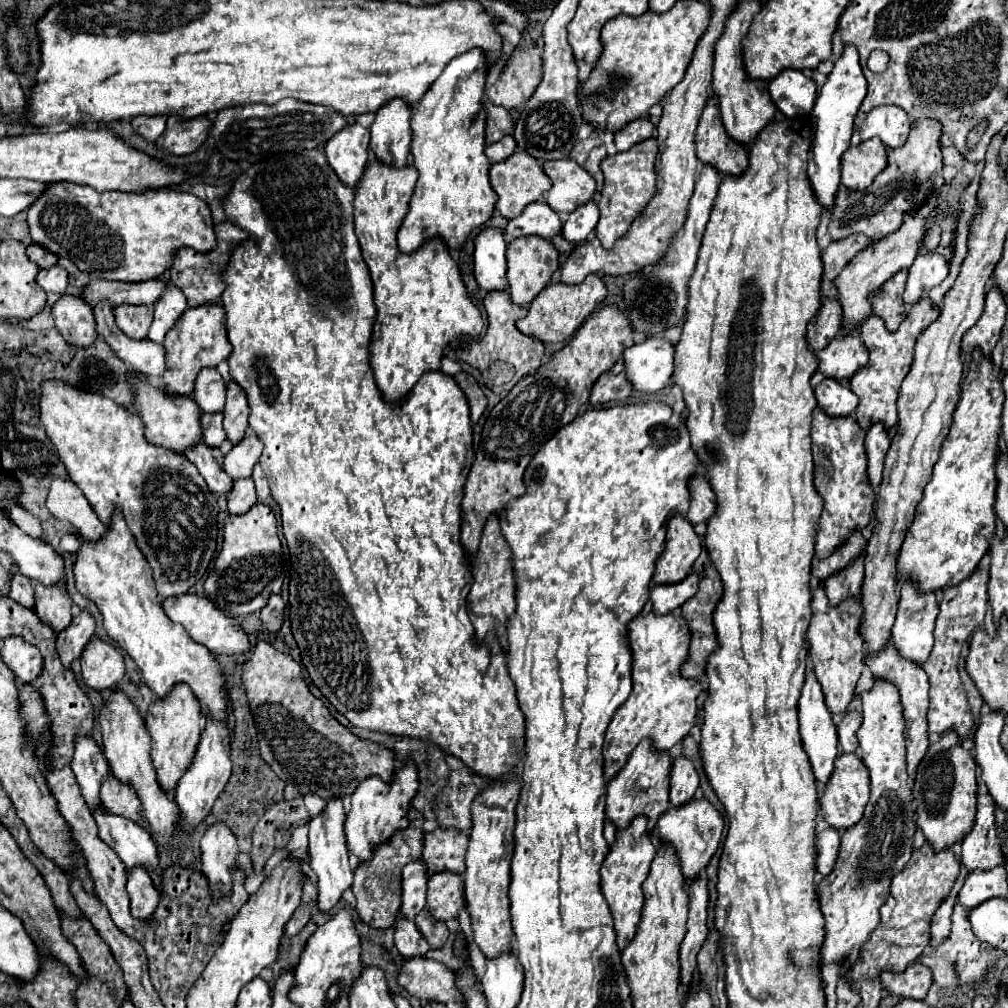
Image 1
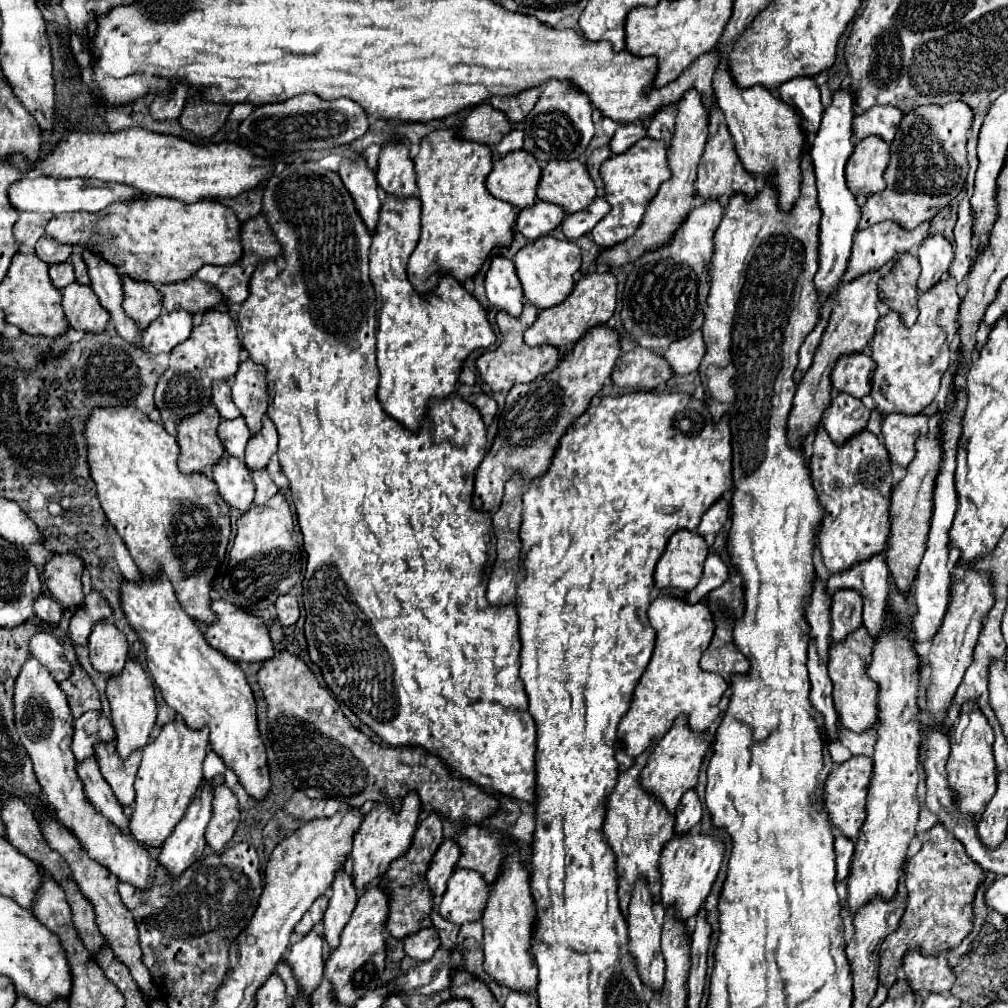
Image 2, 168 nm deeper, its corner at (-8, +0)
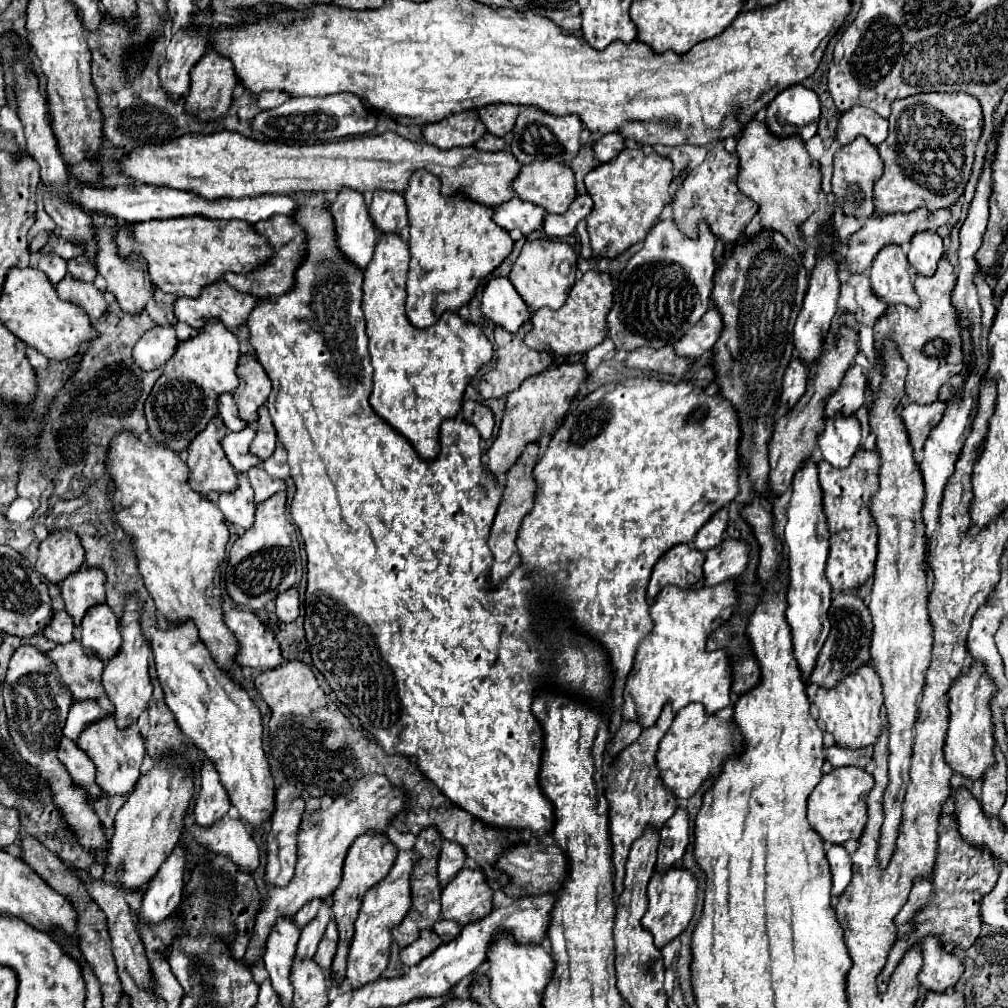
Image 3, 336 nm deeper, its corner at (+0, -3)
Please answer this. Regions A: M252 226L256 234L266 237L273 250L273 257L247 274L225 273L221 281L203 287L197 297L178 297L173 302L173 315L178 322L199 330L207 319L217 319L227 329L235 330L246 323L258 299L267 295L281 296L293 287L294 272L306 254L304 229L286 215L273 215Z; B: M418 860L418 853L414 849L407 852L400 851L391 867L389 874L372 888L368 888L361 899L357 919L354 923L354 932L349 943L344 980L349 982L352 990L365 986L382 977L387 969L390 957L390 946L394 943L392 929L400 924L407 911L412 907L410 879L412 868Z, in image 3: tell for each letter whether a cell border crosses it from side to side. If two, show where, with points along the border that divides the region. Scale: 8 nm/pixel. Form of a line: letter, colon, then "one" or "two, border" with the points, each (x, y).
A: two, border (222, 280), (226, 281), (234, 289), (243, 293), (249, 293), (257, 299)
B: one

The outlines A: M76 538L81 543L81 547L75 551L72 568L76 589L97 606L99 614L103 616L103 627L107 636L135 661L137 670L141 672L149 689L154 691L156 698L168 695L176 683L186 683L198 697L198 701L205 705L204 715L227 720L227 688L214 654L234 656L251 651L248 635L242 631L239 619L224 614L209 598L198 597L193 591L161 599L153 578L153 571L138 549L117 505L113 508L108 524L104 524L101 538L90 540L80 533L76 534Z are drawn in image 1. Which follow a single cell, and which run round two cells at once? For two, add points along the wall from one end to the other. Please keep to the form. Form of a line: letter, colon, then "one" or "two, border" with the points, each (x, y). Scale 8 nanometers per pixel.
A: two, border (161, 599), (162, 611), (174, 623), (178, 623), (193, 640), (213, 654)

